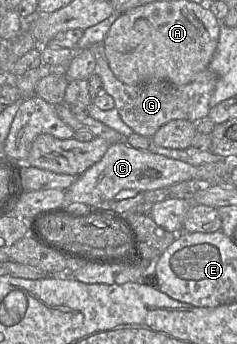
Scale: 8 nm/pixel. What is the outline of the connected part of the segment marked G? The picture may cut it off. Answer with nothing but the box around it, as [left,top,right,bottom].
[88,43,217,137]

